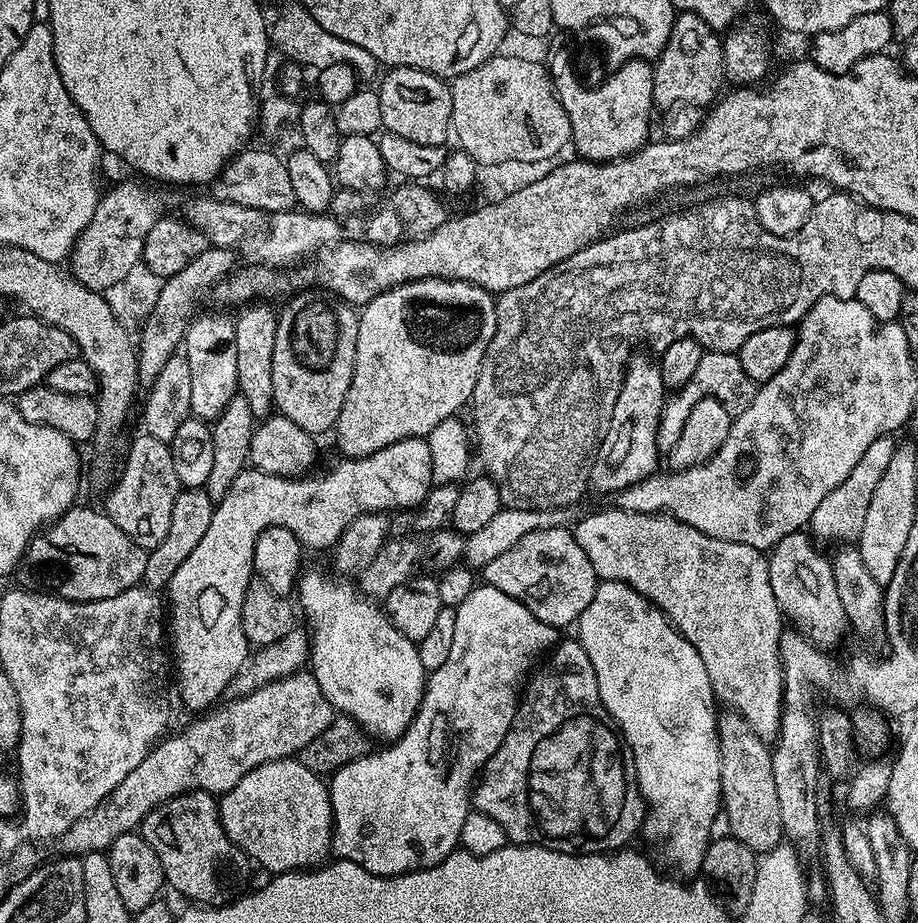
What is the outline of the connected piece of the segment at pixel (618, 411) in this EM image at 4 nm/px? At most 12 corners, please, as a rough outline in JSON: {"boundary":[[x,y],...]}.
{"boundary":[[629,355],[591,487],[615,494],[657,471],[664,379]]}

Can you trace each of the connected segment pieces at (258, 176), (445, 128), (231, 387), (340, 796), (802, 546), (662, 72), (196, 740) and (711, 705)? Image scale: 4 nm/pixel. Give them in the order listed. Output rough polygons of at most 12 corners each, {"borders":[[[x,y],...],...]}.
{"borders":[[[245,147],[211,181],[215,200],[293,211],[287,163]],[[417,68],[378,84],[387,131],[422,146],[444,144],[452,89]],[[197,315],[182,354],[190,406],[214,421],[237,395],[236,325]],[[485,583],[397,740],[331,773],[331,851],[401,876],[470,789],[557,629]],[[804,530],[767,553],[785,621],[817,648],[850,629],[832,561]],[[680,12],[655,57],[653,105],[700,110],[721,95],[724,45]],[[308,670],[165,735],[59,836],[77,858],[183,792],[227,794],[334,719]],[[620,580],[578,639],[679,875],[721,815],[698,650]]]}

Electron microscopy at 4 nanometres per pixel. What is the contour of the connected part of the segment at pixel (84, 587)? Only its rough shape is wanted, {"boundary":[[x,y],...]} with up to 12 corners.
{"boundary":[[67,508],[33,536],[19,587],[114,598],[148,552],[103,511]]}

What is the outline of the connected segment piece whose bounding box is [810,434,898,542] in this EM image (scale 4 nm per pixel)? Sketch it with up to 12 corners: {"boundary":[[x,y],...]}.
{"boundary":[[895,435],[870,442],[810,521],[817,541],[856,542],[866,506],[894,454]]}

